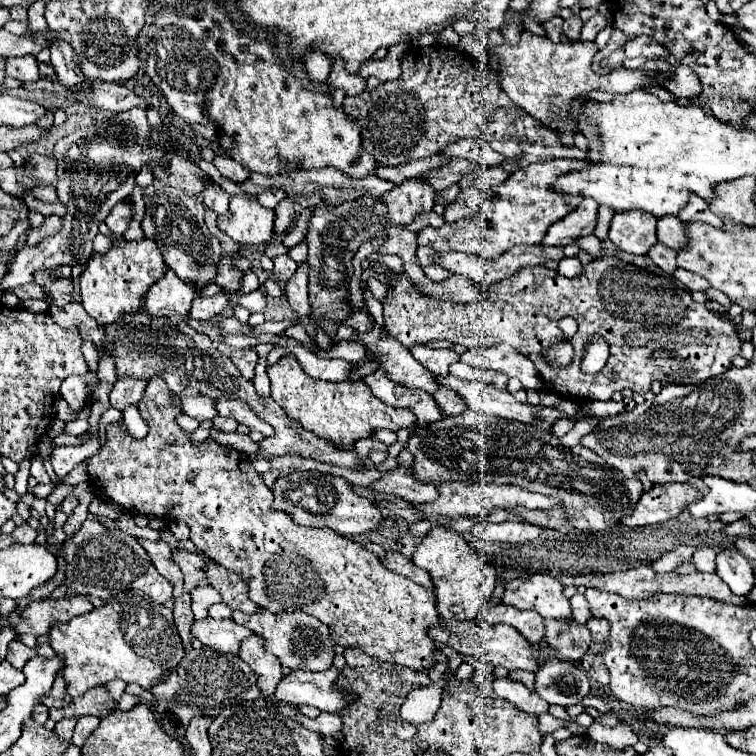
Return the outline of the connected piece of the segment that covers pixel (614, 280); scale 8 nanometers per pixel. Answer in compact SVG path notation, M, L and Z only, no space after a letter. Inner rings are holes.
M598 256L596 260L592 260L590 264L586 264L586 266L584 266L584 270L582 270L582 274L580 274L580 276L576 276L576 278L566 278L566 276L560 276L560 274L558 274L556 270L550 270L550 268L546 268L546 266L526 266L526 268L522 268L522 270L518 270L518 274L514 274L514 276L510 276L510 278L504 278L502 282L496 282L494 286L482 286L482 294L480 294L480 298L478 298L476 302L466 302L466 304L456 304L456 302L448 302L448 300L438 300L438 298L430 296L430 294L424 294L422 290L418 290L418 286L416 286L416 284L412 282L412 280L408 280L408 276L406 276L406 274L402 274L402 272L400 272L400 274L394 274L394 276L390 276L392 272L390 272L390 270L388 270L388 268L386 268L384 264L380 264L380 262L378 262L378 264L374 264L374 266L372 266L372 270L374 270L374 272L376 272L378 276L384 276L384 278L386 278L386 284L388 284L386 296L384 296L384 298L380 300L380 302L382 302L382 306L384 306L384 330L386 330L386 334L392 334L392 338L398 338L398 342L400 342L402 346L406 346L406 348L410 350L412 346L416 346L416 344L424 344L424 342L428 342L428 340L450 340L450 342L454 342L454 344L464 344L466 348L478 348L478 346L484 346L484 344L486 344L486 346L498 344L498 336L514 336L514 338L516 338L516 336L520 336L520 342L518 342L518 346L516 346L516 348L518 348L518 350L520 350L522 354L526 354L526 356L528 356L528 358L530 358L530 360L534 362L534 366L538 368L538 372L540 372L540 376L542 376L542 380L544 380L544 384L546 384L546 386L548 386L548 388L550 388L552 392L556 392L558 396L564 396L564 398L588 398L588 400L610 400L612 392L616 392L616 390L624 390L624 388L630 388L630 390L632 390L632 392L636 392L636 394L646 394L646 392L650 390L650 384L652 384L654 380L658 380L658 382L664 382L664 384L700 384L700 382L704 382L704 380L708 380L708 378L712 378L712 376L718 376L718 374L726 372L728 368L732 368L732 358L734 358L736 354L740 354L740 338L738 338L738 332L736 332L736 328L734 328L734 326L732 326L730 322L722 320L720 316L714 316L712 312L708 312L704 304L698 304L698 302L694 302L694 300L690 298L690 294L688 294L688 292L686 292L684 288L680 288L680 286L678 286L676 282L674 282L674 278L672 278L672 276L666 276L666 272L664 272L664 270L660 270L658 266L654 266L654 264L652 264L650 268L638 268L638 266L634 266L634 264L628 264L628 262L620 260L620 258L616 258L616 256ZM564 316L572 316L572 318L574 318L574 320L578 322L578 332L576 332L576 334L574 334L572 338L566 338L566 336L564 336L564 332L562 332L562 330L558 328L558 320L560 320L560 318L564 318ZM594 334L600 334L600 336L604 336L604 338L606 338L606 342L610 344L610 358L608 358L608 364L606 364L606 366L604 366L604 368L602 368L600 372L596 372L596 374L584 374L584 372L580 370L580 358L582 358L582 354L584 354L584 348L580 348L580 346L582 346L582 344L586 344L586 340L588 340L590 336L594 336ZM554 336L564 336L564 340L572 344L572 348L574 348L574 356L572 356L572 364L568 364L568 366L564 366L564 368L558 368L558 370L556 370L556 368L552 368L552 370L548 372L548 364L546 364L546 360L544 360L544 354L542 354L542 350L544 350L544 348L548 348L548 346L550 346L550 344L554 342ZM612 372L616 372L616 374L618 374L618 378L616 378L616 380L612 380Z

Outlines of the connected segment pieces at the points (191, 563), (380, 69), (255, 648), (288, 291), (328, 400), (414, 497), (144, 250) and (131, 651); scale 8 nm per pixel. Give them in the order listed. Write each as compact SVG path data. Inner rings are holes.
M176 550L174 552L174 562L178 564L178 568L184 574L184 580L188 582L188 590L196 588L196 586L206 586L206 572L202 570L202 566L206 564L204 558L200 554L192 554L188 550Z
M398 44L398 46L392 46L388 50L388 56L382 58L382 60L368 60L362 70L358 72L362 78L378 78L380 82L388 82L388 80L396 80L400 76L400 66L398 66L398 60L402 60L402 56L406 54L408 50L408 44Z
M256 634L246 638L246 642L242 642L240 658L254 670L254 674L258 678L258 688L262 690L264 700L270 702L270 704L278 704L278 700L274 696L274 690L284 676L278 658L264 650L262 640Z
M308 264L298 266L298 272L294 274L294 278L286 282L284 294L288 298L288 304L296 312L298 320L312 316L310 302L308 302Z
M282 356L278 364L268 366L272 400L282 406L282 410L300 426L326 438L340 450L354 450L354 442L370 438L376 430L386 428L398 432L400 428L412 428L416 416L408 408L392 408L374 398L372 390L362 382L324 382L310 378L296 362L294 356Z
M394 468L392 472L386 472L382 478L372 482L372 490L396 494L414 504L422 504L438 498L438 490L434 484L418 482L418 478L414 478L414 474L406 468Z
M142 238L138 242L120 242L112 244L106 254L94 252L90 262L80 276L80 290L82 290L82 306L86 312L100 324L112 324L120 318L122 312L134 312L140 308L142 296L146 296L148 288L162 278L166 272L164 258L154 240Z
M140 590L120 592L90 614L76 616L68 624L54 624L48 636L54 652L64 656L62 674L70 696L82 696L86 690L104 686L114 678L138 682L142 688L150 690L162 682L184 656L172 612L162 604L150 602Z

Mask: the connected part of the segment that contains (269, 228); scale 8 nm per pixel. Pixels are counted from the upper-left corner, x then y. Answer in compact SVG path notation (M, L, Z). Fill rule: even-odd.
M232 196L230 210L216 224L240 246L268 244L274 238L274 212L244 196Z

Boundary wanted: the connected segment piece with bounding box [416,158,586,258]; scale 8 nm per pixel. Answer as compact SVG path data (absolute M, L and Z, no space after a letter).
M546 160L522 166L510 174L510 178L494 188L482 192L484 202L468 218L444 224L442 228L422 228L416 232L420 246L430 246L436 252L468 252L484 258L498 258L508 248L518 244L540 244L546 230L570 214L582 201L582 196L566 196L554 192L558 176L582 170L586 160Z

